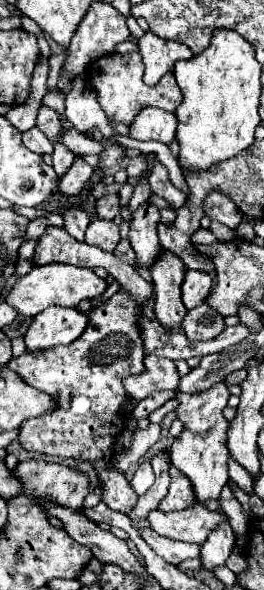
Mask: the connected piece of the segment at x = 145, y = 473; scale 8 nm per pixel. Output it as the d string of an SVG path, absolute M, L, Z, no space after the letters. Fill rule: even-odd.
M141 463L131 479L131 487L137 495L143 495L151 485L153 485L153 469L151 469L151 463Z

